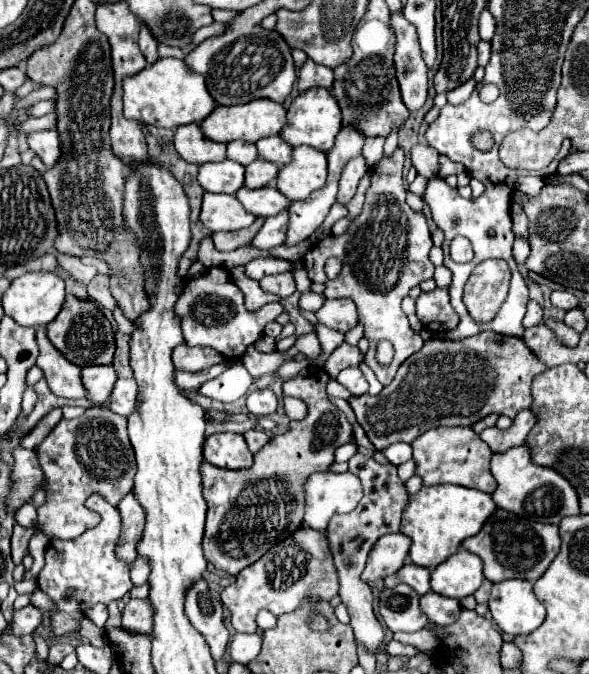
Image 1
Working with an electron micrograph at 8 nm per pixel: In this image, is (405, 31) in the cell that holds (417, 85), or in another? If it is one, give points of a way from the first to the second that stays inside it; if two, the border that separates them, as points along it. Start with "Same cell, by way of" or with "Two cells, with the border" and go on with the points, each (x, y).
Same cell, by way of (417, 58)

